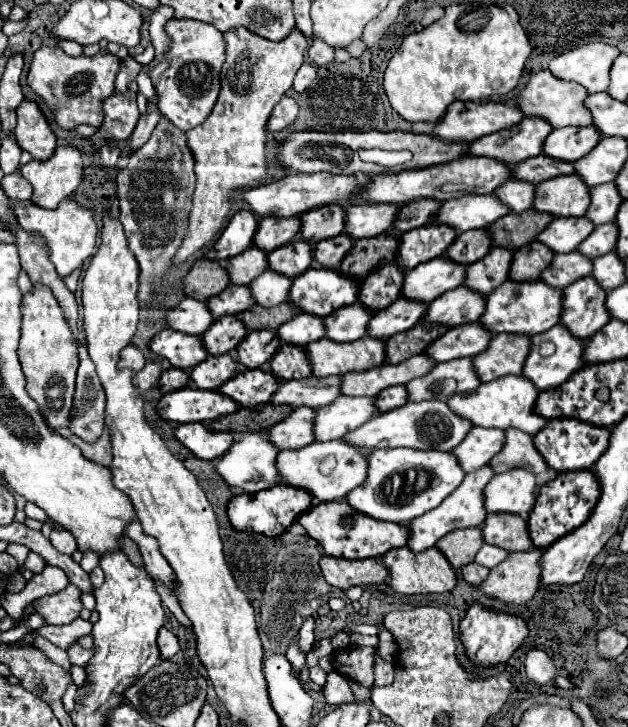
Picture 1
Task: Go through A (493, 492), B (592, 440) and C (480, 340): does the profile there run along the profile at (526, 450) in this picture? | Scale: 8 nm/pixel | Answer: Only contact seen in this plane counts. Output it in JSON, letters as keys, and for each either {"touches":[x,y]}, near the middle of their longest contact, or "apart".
{"A":{"touches":[517,467]},"B":{"touches":[540,452]},"C":"apart"}

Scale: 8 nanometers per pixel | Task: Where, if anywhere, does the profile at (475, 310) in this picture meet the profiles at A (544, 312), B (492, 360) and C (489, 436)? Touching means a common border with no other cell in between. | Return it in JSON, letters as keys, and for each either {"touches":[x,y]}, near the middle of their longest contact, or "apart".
{"A":{"touches":[483,309]},"B":"apart","C":"apart"}

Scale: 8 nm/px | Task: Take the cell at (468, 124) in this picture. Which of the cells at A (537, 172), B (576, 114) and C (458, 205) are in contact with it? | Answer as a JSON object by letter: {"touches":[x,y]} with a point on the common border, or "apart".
{"A":"apart","B":{"touches":[519,109]},"C":"apart"}

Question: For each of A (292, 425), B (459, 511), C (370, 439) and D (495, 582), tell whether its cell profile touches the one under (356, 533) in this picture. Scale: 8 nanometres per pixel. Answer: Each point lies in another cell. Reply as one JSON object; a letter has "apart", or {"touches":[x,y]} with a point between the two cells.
{"A":"apart","B":{"touches":[409,534]},"C":"apart","D":"apart"}

